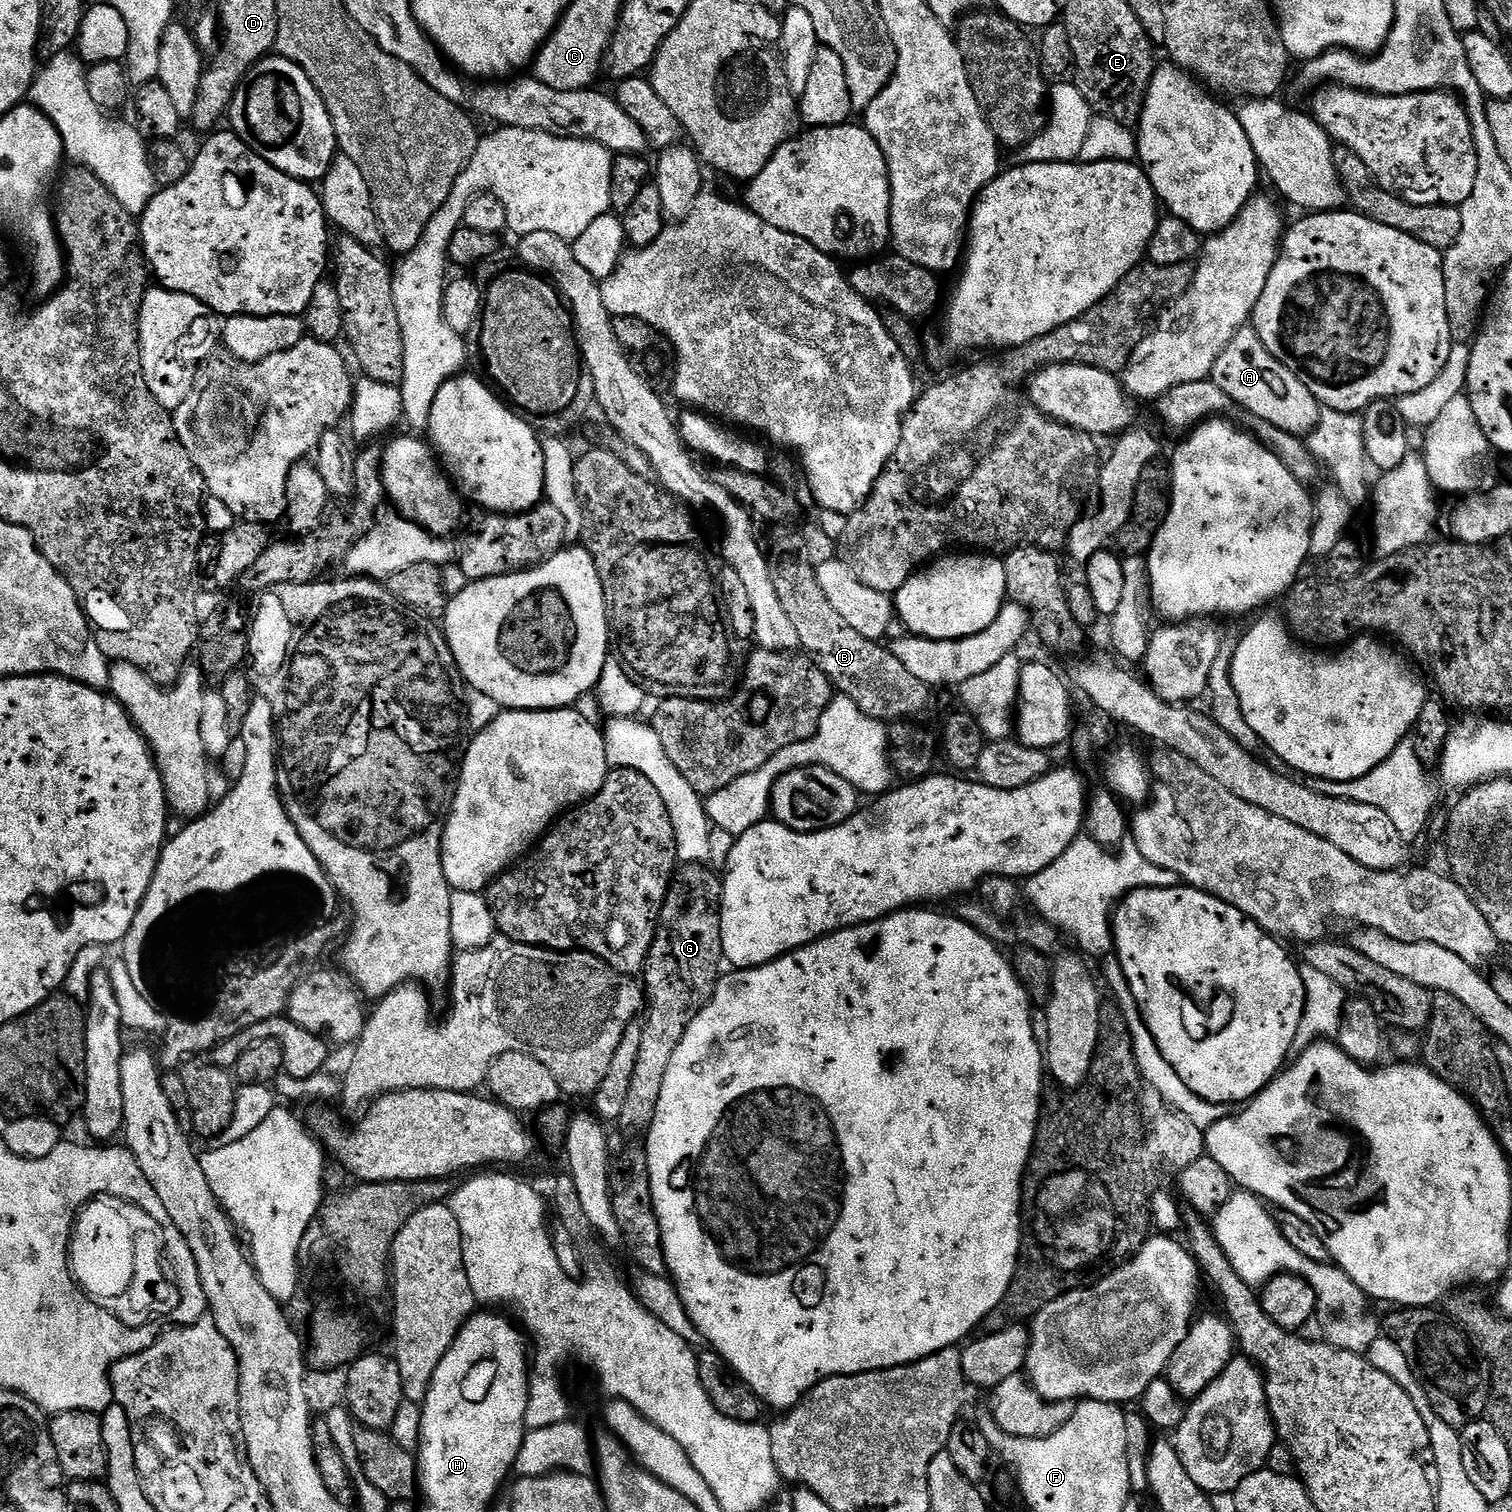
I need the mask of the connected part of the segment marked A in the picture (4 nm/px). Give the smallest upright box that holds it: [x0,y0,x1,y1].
[1212,326,1322,438]

